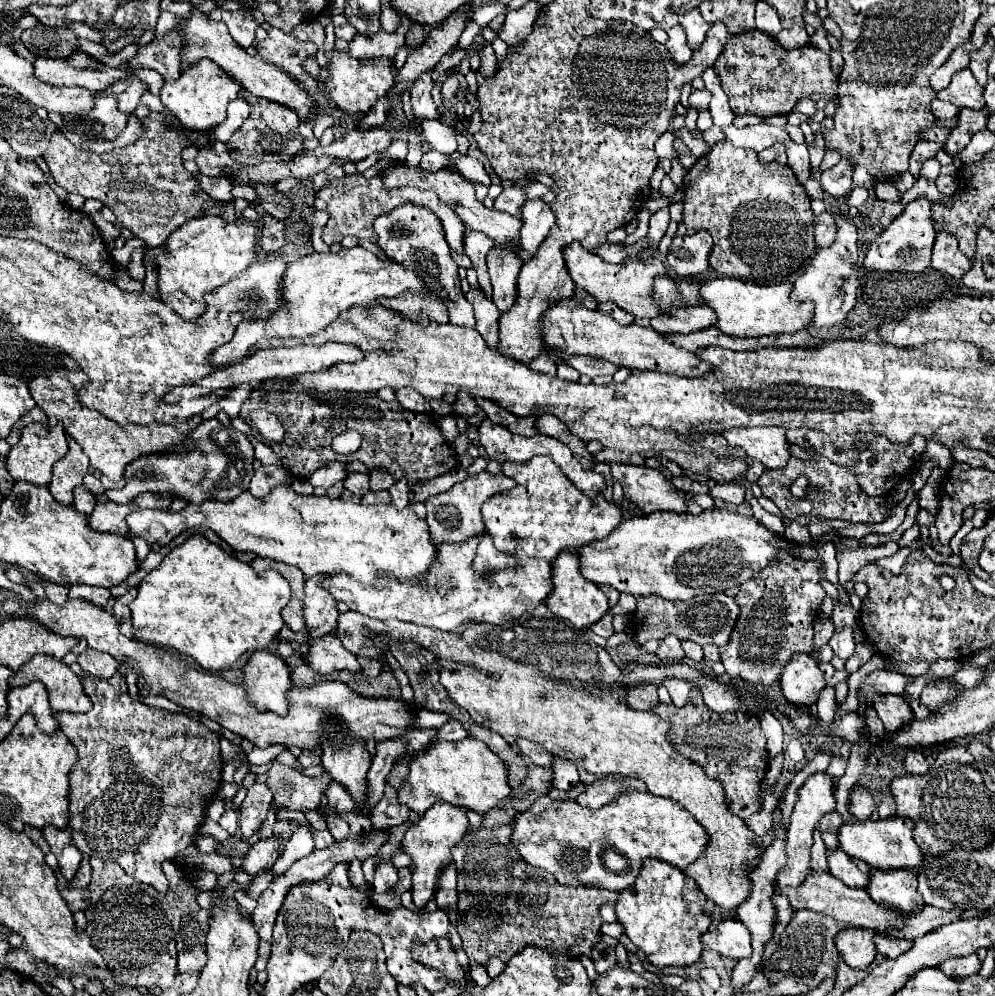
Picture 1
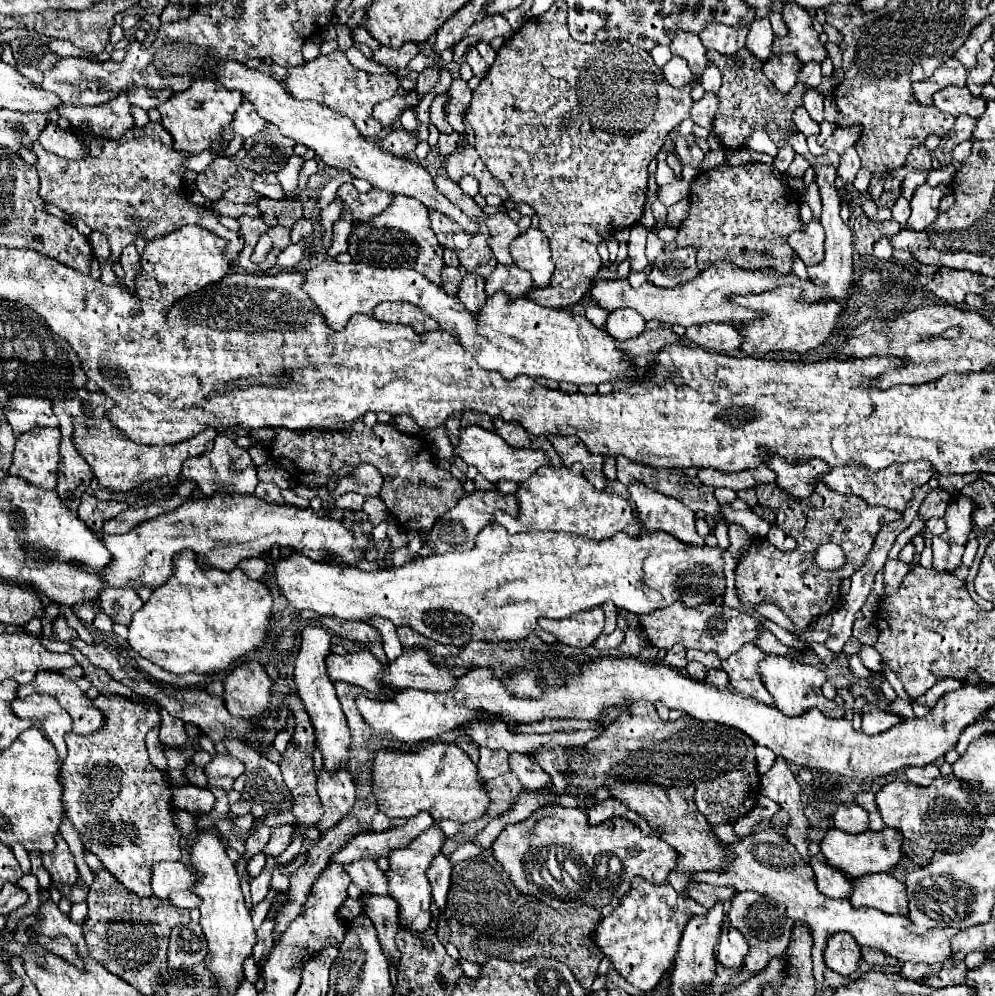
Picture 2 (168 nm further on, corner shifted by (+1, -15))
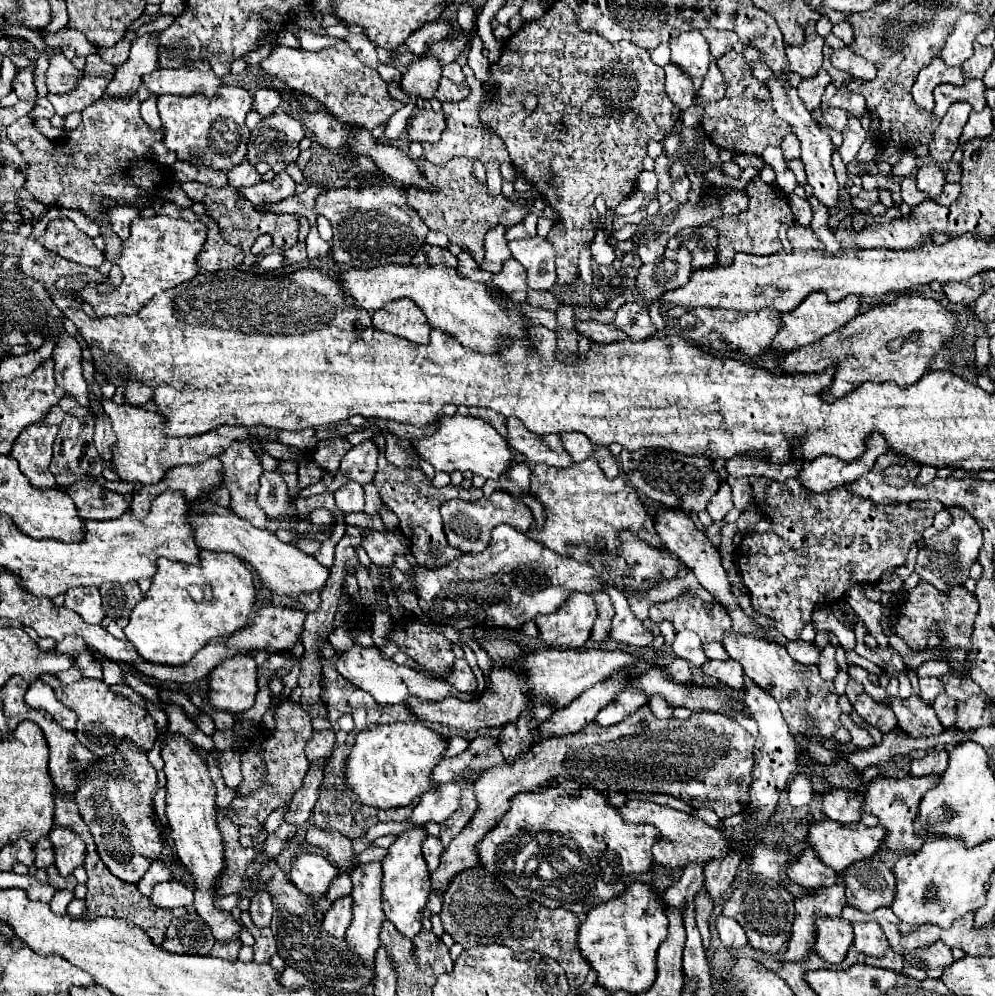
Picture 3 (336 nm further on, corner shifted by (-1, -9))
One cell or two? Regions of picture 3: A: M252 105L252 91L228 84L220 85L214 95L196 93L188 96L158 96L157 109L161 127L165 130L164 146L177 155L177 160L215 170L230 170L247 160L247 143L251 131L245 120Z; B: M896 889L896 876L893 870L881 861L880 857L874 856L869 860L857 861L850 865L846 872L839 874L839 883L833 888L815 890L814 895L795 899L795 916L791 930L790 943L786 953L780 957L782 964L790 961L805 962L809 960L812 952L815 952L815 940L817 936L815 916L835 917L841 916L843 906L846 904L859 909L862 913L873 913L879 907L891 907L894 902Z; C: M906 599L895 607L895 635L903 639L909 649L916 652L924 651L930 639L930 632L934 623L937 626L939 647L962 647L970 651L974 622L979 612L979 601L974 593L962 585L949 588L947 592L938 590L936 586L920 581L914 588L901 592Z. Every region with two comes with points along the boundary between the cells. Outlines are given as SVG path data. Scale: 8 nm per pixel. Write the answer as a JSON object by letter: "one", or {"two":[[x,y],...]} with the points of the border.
{"A":"one","B":{"two":[[843,874],[844,895],[847,903]]},"C":"one"}

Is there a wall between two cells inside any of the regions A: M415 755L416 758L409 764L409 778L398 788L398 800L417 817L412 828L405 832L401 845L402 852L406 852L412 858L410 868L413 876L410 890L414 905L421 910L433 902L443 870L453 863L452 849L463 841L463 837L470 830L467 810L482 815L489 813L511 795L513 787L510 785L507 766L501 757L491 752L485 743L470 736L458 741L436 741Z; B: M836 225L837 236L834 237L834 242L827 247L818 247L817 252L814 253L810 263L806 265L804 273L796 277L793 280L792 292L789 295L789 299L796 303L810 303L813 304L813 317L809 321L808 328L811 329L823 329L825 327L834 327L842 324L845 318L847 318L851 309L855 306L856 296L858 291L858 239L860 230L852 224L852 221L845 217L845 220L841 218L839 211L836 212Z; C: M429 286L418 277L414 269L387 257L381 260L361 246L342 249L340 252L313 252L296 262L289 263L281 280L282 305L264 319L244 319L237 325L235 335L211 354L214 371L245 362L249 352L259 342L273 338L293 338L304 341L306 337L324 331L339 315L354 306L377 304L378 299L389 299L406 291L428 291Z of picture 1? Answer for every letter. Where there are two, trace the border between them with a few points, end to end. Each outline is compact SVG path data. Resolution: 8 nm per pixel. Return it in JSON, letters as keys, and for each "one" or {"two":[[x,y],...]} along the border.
{"A":{"two":[[467,809],[454,803],[439,800],[417,817]]},"B":"one","C":"one"}

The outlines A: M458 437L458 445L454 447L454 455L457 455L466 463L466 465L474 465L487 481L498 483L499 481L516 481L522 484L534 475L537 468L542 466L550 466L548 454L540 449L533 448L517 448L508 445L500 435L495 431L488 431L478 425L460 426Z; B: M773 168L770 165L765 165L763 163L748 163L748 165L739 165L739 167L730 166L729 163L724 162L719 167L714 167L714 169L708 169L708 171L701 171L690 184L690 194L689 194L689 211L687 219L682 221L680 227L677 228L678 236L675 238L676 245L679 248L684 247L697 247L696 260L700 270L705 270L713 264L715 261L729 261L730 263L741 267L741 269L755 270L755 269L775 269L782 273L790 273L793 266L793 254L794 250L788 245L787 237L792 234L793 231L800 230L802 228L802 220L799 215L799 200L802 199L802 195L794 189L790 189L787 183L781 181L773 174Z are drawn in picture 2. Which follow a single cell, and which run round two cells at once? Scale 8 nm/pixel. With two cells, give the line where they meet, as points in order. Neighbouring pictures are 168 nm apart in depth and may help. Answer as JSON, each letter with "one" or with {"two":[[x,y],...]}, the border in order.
{"A":"one","B":"one"}

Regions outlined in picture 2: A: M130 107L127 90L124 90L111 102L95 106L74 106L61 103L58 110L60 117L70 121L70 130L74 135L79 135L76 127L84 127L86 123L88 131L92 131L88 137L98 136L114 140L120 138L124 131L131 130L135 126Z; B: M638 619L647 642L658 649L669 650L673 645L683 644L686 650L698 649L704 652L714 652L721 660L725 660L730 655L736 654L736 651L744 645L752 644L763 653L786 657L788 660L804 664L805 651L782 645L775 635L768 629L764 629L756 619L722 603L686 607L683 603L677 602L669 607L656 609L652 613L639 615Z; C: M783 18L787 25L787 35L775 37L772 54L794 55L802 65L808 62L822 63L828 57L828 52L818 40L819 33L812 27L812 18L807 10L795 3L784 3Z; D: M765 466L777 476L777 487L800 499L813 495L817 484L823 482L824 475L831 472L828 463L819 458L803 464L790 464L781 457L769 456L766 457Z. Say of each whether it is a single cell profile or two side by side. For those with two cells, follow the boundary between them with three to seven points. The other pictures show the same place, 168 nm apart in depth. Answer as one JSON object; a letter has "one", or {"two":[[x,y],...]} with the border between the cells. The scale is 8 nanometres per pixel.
{"A":"one","B":"one","C":"one","D":"one"}

